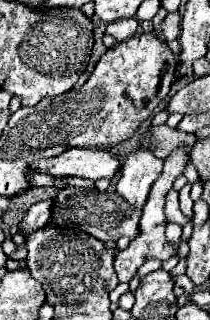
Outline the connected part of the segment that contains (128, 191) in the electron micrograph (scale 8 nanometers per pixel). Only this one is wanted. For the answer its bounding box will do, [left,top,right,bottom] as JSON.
[116,150,162,208]

